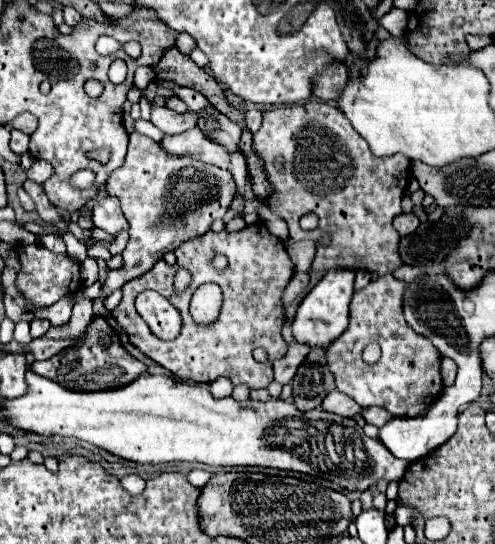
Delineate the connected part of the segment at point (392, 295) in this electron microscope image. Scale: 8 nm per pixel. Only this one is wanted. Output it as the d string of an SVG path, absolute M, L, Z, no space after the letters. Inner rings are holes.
M386 274L354 292L350 302L350 324L344 334L328 346L326 356L336 378L336 388L354 398L362 408L382 406L392 416L418 416L426 406L426 398L430 406L440 394L442 354L426 336L416 334L404 320L404 290L406 282ZM370 342L378 342L382 348L382 356L374 366L366 366L362 360L362 350Z

